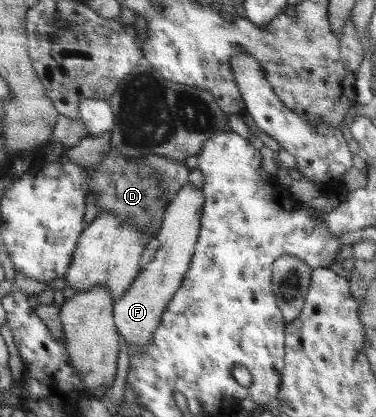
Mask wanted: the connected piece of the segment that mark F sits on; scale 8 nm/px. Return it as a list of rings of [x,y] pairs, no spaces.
[[[189,182],[175,194],[164,212],[161,231],[157,235],[160,246],[153,259],[140,269],[124,296],[114,302],[113,320],[116,329],[124,337],[126,345],[134,346],[140,354],[152,340],[152,332],[160,324],[162,312],[186,277],[199,236],[202,205],[203,191]]]

